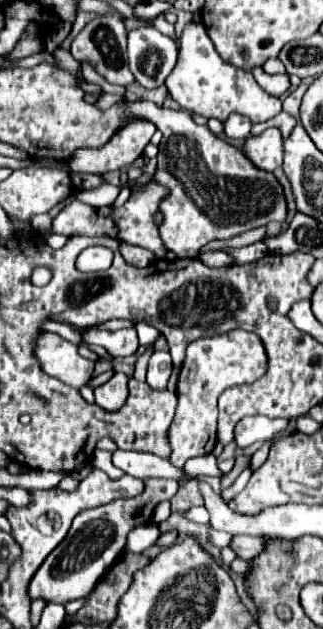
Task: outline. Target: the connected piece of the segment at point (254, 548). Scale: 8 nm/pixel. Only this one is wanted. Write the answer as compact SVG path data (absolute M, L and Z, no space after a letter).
M232 536L230 548L236 552L236 558L250 560L252 556L260 554L264 548L264 540L256 536Z

